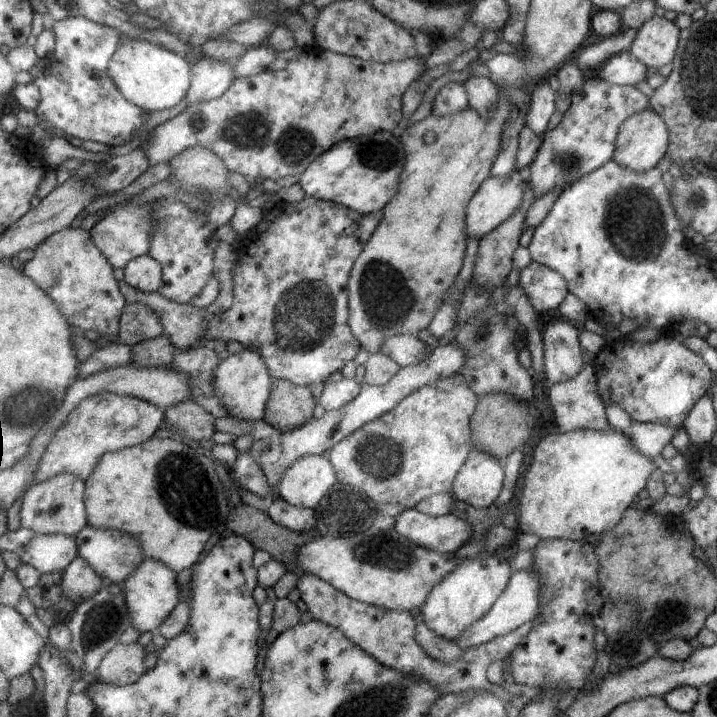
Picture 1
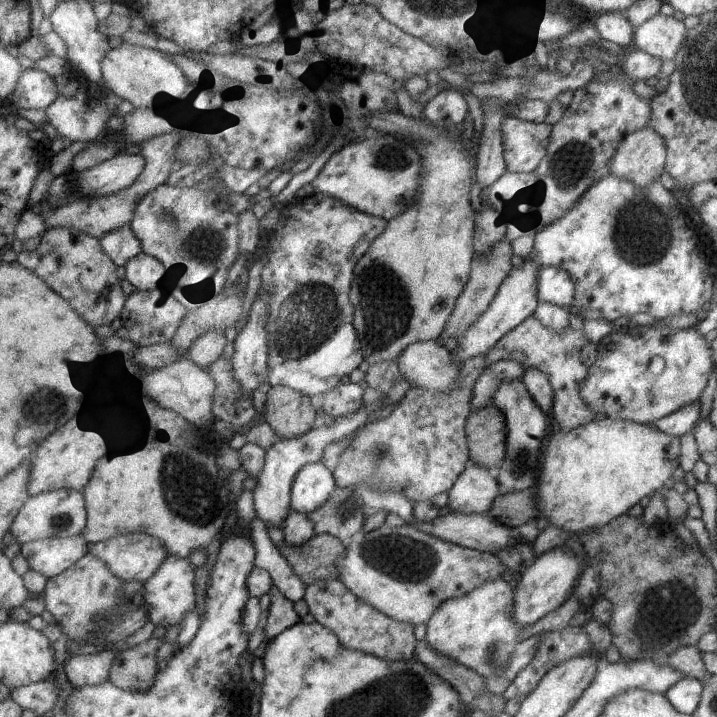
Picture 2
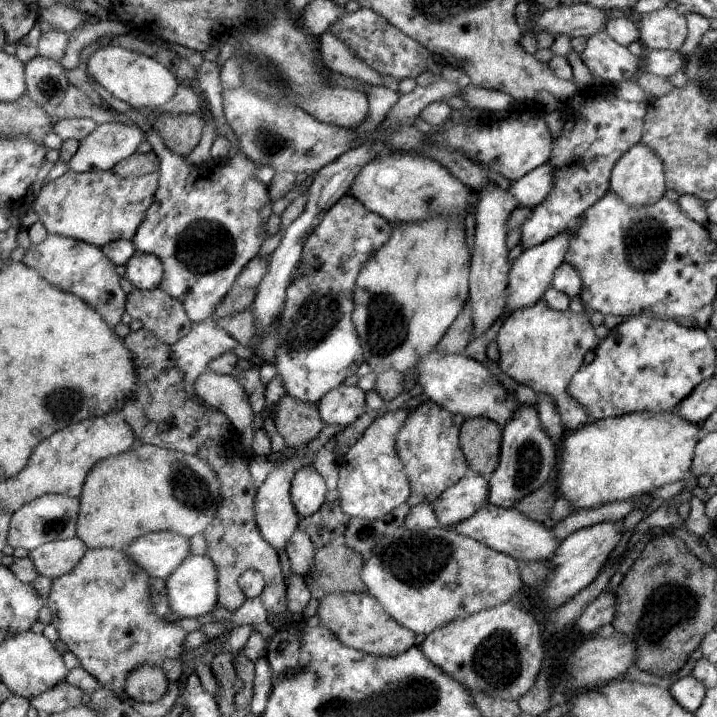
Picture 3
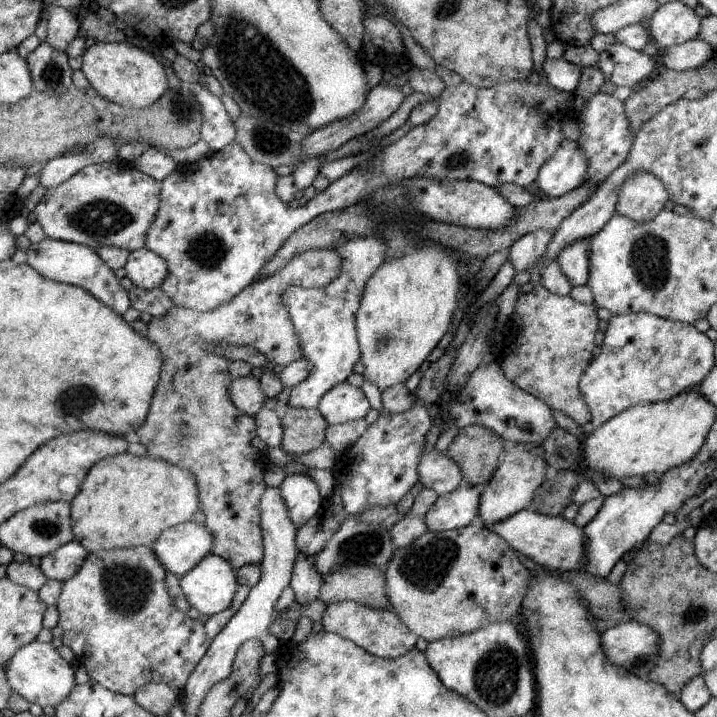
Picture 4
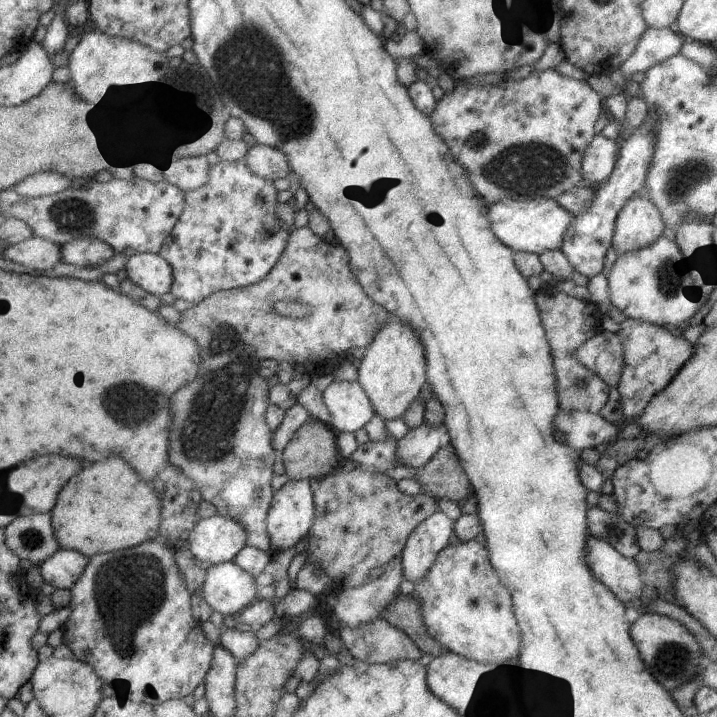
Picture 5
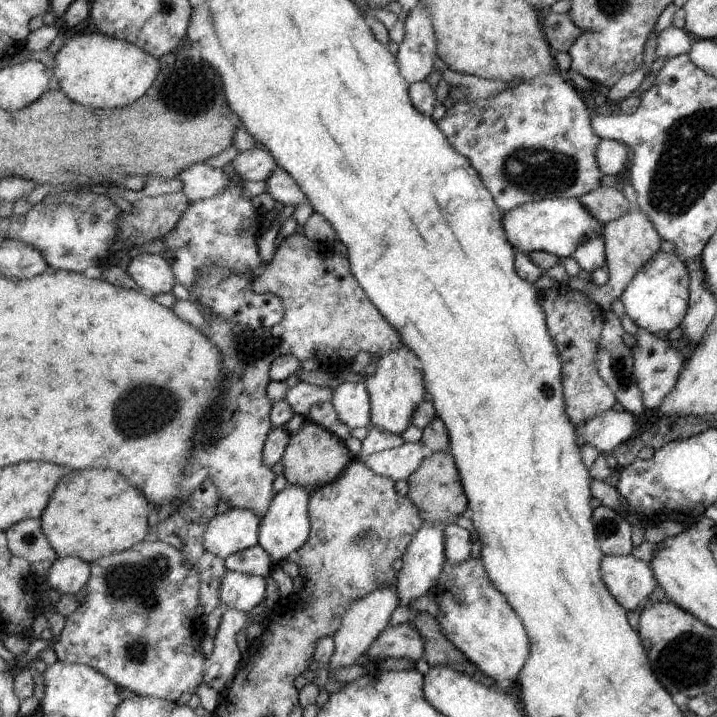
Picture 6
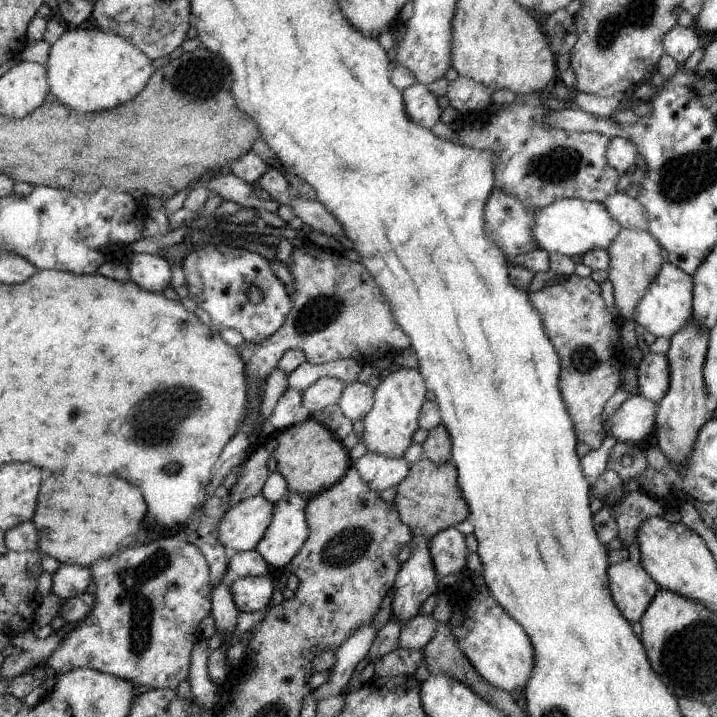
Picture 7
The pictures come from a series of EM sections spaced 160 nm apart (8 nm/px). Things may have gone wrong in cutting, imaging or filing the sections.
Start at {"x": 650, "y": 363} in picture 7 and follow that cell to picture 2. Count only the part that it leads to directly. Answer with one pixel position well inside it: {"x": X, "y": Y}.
{"x": 618, "y": 385}

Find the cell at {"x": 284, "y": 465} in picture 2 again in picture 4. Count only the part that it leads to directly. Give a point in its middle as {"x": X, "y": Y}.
{"x": 258, "y": 612}

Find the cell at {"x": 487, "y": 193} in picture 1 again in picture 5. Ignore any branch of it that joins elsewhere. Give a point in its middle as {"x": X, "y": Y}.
{"x": 600, "y": 157}

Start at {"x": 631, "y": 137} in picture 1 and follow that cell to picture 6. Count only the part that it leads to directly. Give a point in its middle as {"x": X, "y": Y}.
{"x": 630, "y": 241}

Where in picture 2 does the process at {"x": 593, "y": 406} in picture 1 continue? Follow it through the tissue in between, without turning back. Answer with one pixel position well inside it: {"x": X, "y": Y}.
{"x": 534, "y": 346}

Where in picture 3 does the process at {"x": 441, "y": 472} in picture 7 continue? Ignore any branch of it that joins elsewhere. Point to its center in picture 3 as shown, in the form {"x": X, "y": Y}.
{"x": 481, "y": 441}

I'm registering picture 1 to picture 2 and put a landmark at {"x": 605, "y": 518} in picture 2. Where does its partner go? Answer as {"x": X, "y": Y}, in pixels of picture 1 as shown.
{"x": 605, "y": 518}

